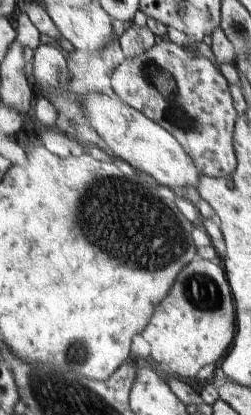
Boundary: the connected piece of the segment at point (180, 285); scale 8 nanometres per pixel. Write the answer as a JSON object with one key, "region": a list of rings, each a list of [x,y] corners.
{"region":[[[195,255],[193,261],[181,269],[172,291],[157,306],[152,321],[141,333],[150,345],[148,360],[173,371],[175,376],[196,378],[205,365],[217,363],[234,342],[235,310],[224,268]]]}

